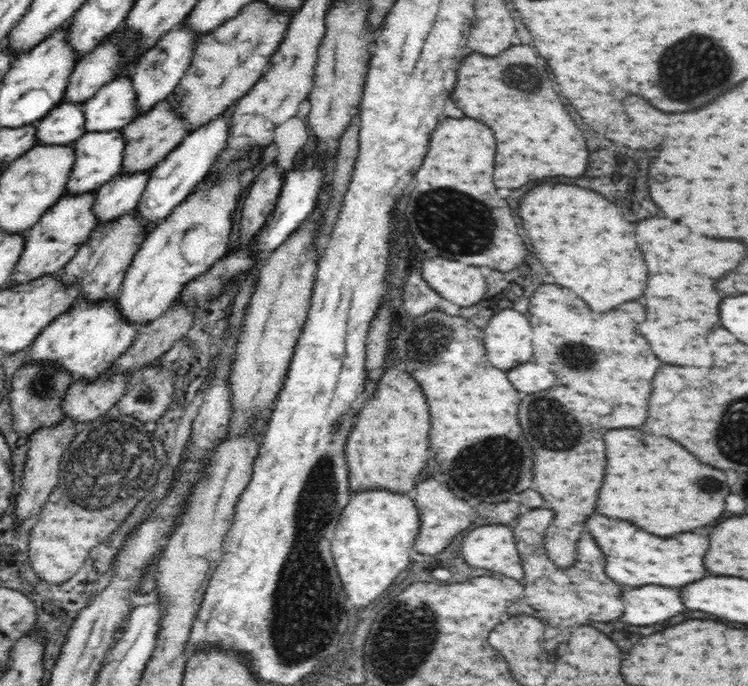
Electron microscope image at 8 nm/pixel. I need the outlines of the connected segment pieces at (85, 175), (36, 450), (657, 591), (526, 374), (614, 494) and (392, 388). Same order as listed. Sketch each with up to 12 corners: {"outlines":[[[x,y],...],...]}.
{"outlines":[[[122,130],[85,132],[65,194],[96,191],[122,173]],[[75,420],[29,435],[13,509],[17,522],[39,514],[58,484]],[[674,588],[624,592],[622,620],[650,626],[680,614]],[[534,362],[508,370],[526,394],[554,386],[554,374]],[[608,430],[596,512],[656,536],[724,514],[724,472]],[[396,368],[346,444],[352,492],[410,492],[432,458],[420,386]]]}

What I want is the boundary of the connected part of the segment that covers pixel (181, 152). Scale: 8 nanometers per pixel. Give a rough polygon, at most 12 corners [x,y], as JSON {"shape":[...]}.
{"shape":[[230,111],[189,132],[151,169],[138,201],[152,228],[226,148]]}

